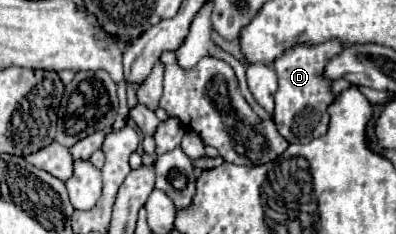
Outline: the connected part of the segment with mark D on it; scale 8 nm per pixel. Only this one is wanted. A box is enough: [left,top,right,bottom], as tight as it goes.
[270,40,348,144]

